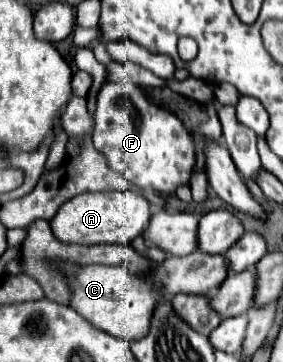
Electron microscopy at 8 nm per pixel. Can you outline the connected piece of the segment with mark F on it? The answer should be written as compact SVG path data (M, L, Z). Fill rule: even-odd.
M107 82L97 96L93 120L95 148L105 154L111 170L123 174L137 188L153 188L173 194L179 184L189 182L195 164L195 150L191 148L193 140L189 132L175 114L149 104L137 84Z

